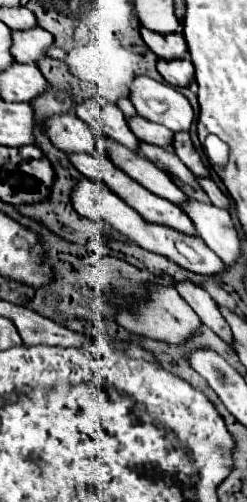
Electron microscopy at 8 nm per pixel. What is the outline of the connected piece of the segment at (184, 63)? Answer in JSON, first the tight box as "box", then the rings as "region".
{"box":[157,60,195,86],"region":[[[159,60],[157,64],[159,74],[165,78],[165,82],[169,82],[171,86],[189,86],[191,82],[195,82],[195,68],[189,60]]]}

